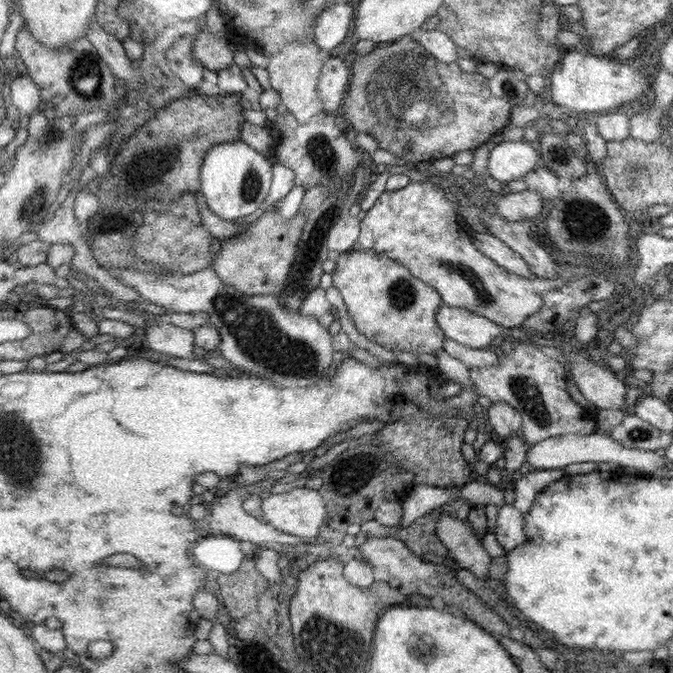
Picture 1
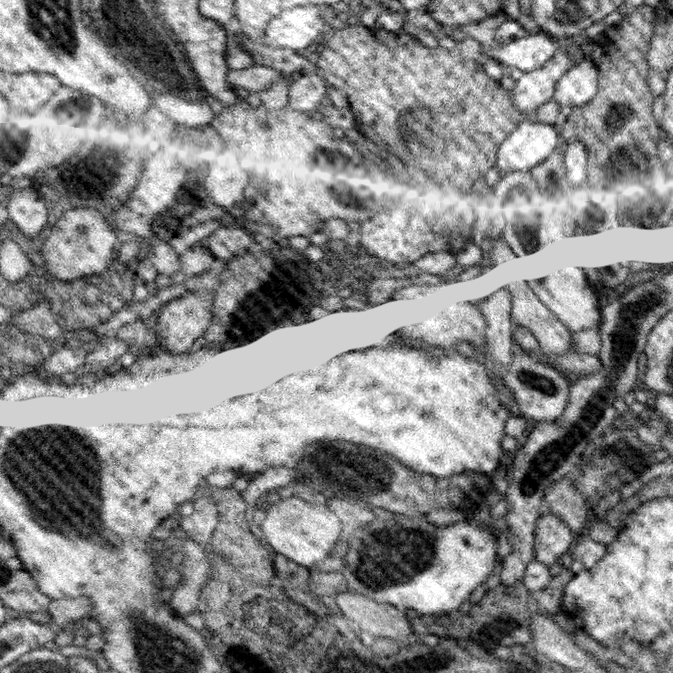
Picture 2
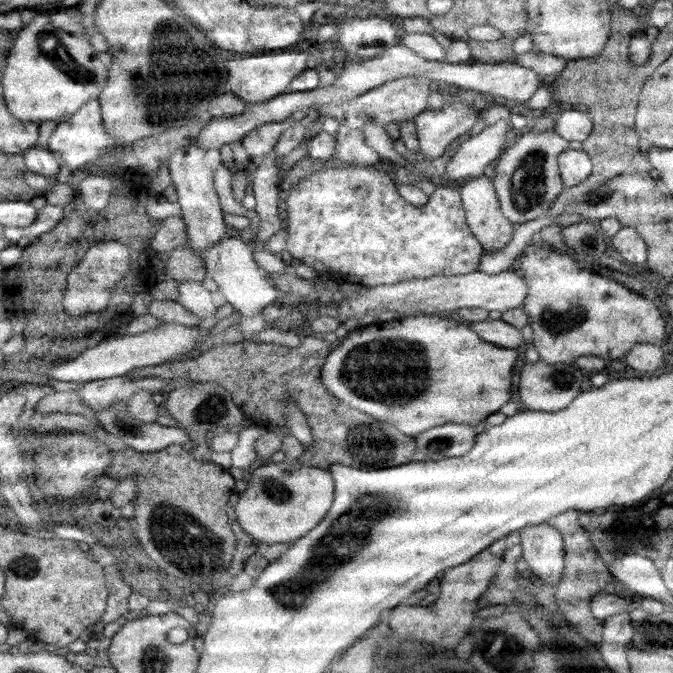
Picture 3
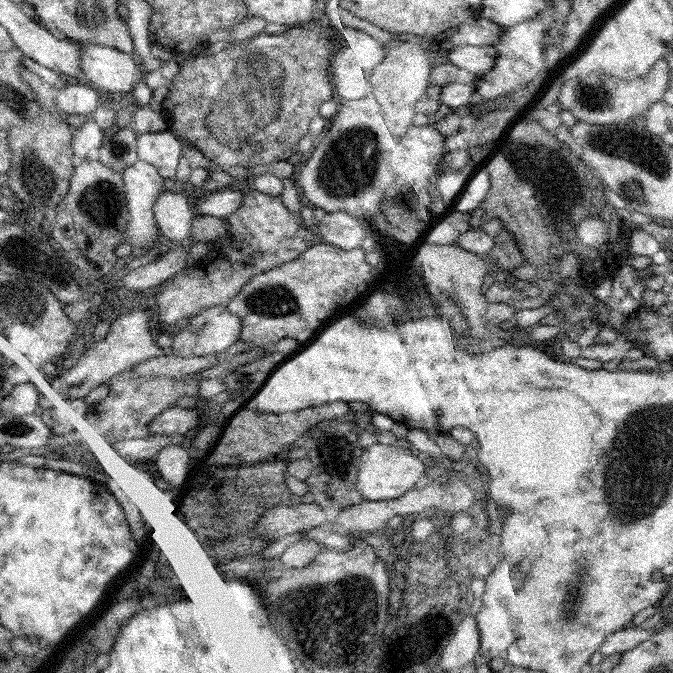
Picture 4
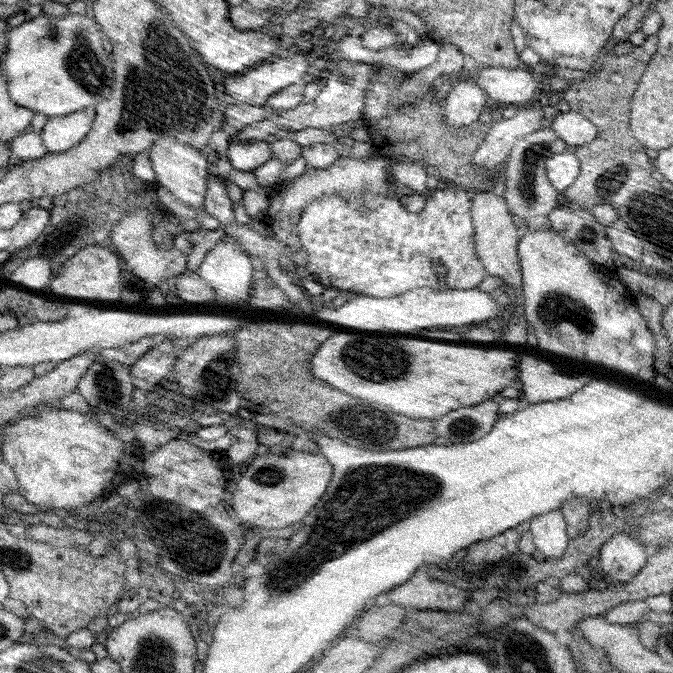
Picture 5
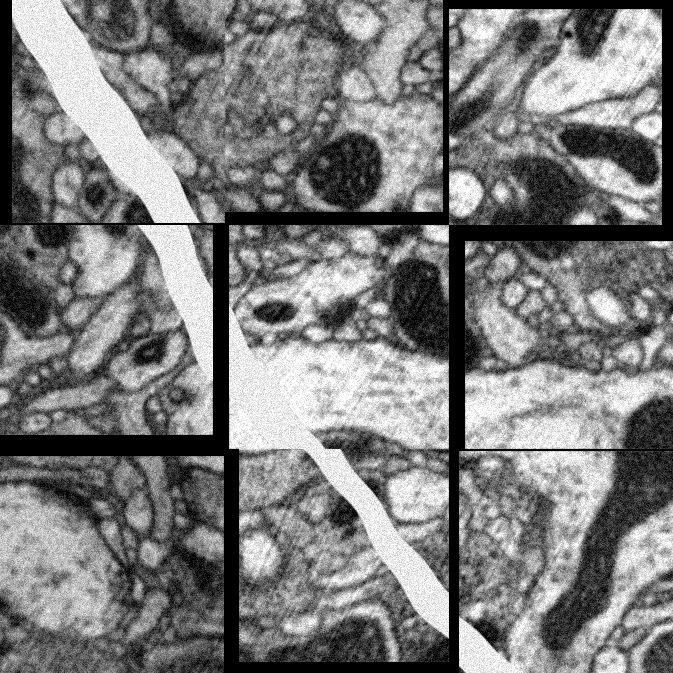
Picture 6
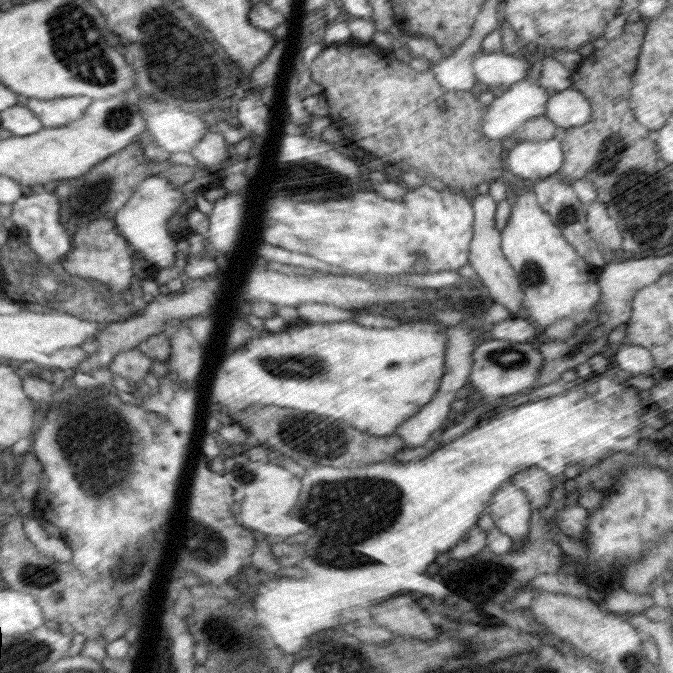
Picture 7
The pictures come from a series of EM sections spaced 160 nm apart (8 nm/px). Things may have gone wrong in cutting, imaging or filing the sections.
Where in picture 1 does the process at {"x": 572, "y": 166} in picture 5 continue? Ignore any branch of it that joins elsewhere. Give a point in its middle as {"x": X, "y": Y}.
{"x": 509, "y": 159}

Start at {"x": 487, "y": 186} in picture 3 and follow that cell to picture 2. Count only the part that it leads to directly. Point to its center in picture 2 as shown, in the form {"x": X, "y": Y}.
{"x": 528, "y": 310}

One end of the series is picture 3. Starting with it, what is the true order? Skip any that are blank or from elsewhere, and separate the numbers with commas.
3, 5, 7, 2, 6, 4, 1

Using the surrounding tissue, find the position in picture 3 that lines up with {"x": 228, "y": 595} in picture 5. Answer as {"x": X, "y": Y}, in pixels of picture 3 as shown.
{"x": 235, "y": 602}

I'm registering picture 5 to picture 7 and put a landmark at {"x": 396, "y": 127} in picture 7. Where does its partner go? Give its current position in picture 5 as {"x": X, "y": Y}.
{"x": 424, "y": 138}

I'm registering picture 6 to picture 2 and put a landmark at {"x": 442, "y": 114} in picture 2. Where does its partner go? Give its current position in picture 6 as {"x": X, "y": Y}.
{"x": 228, "y": 110}

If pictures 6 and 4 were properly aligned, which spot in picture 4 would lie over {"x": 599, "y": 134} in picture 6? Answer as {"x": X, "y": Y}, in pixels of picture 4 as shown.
{"x": 612, "y": 130}

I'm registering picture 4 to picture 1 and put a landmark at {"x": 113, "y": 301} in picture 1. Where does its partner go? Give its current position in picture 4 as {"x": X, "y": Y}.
{"x": 564, "y": 293}

